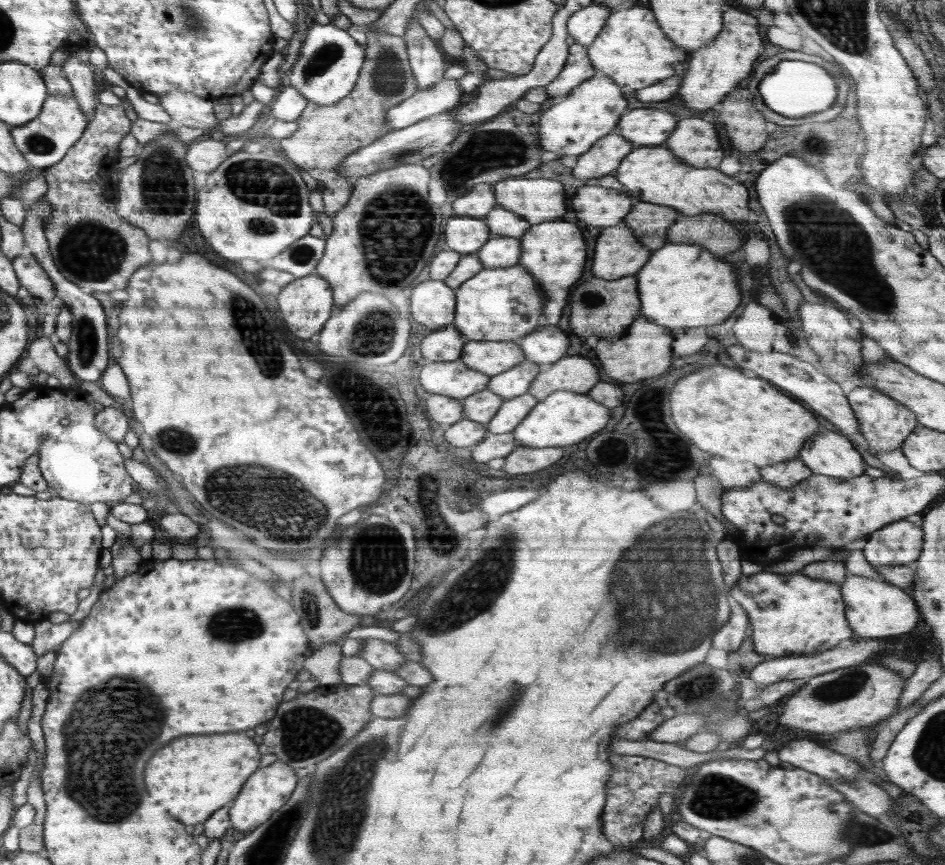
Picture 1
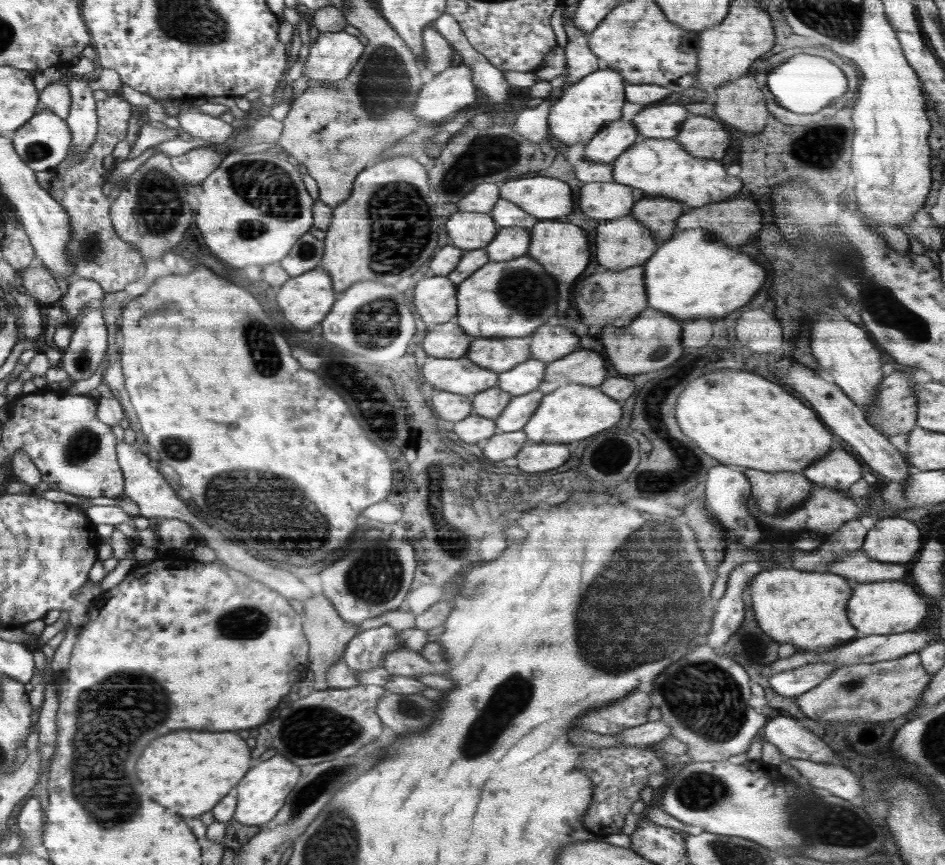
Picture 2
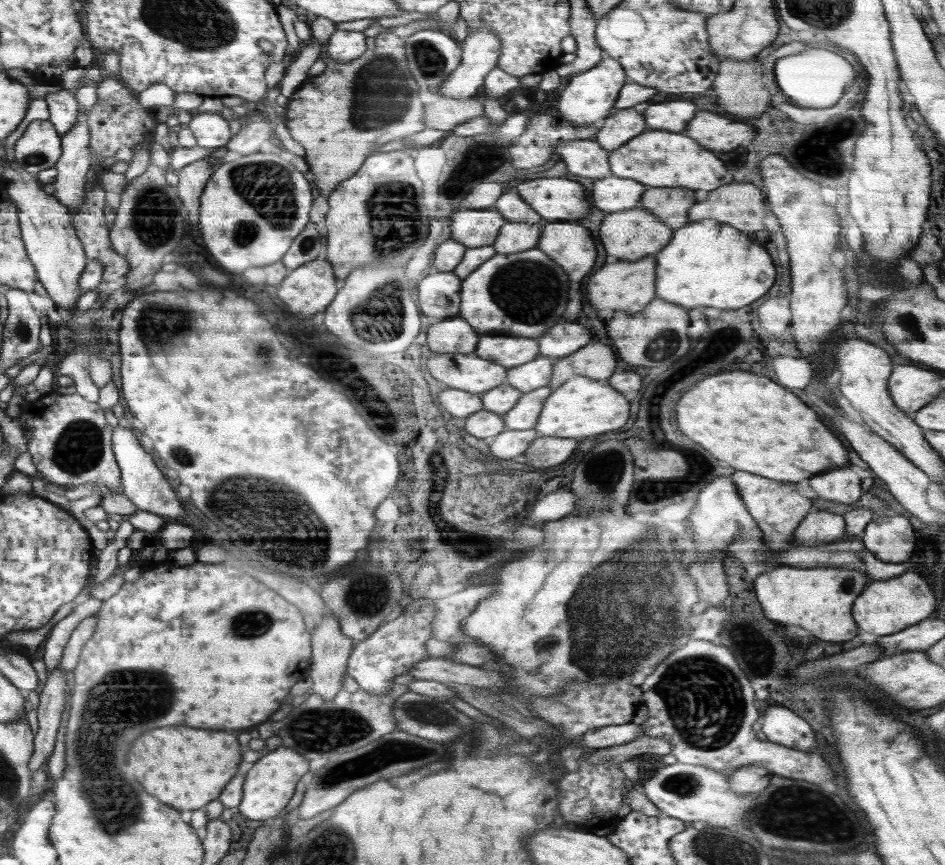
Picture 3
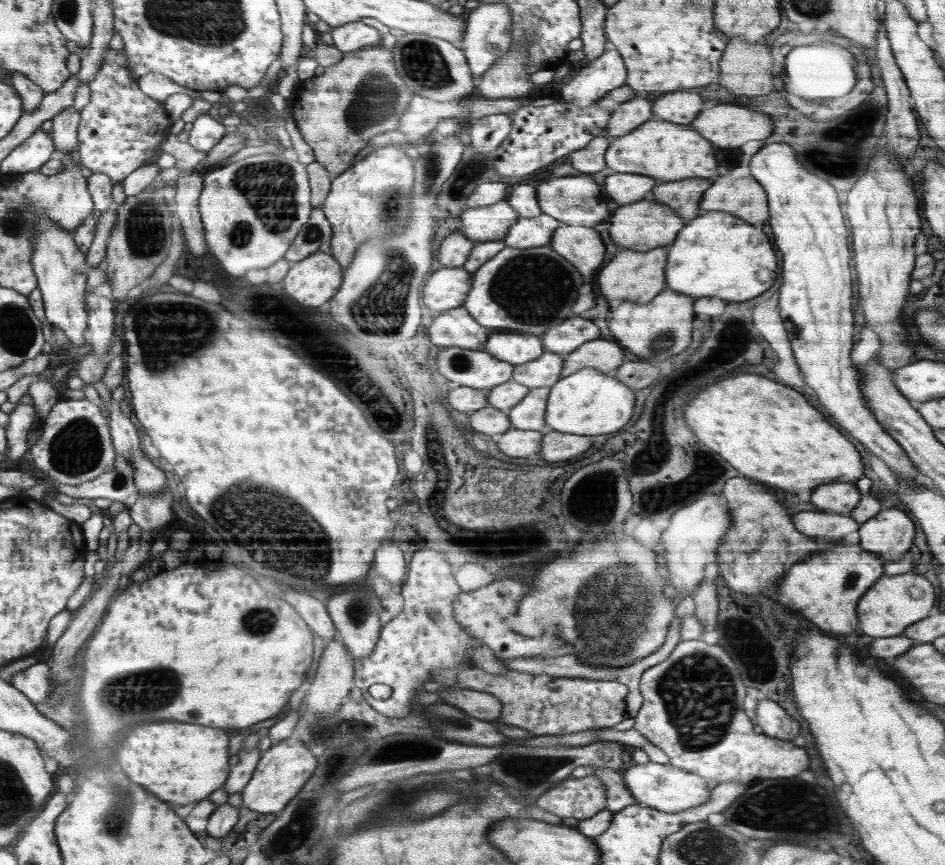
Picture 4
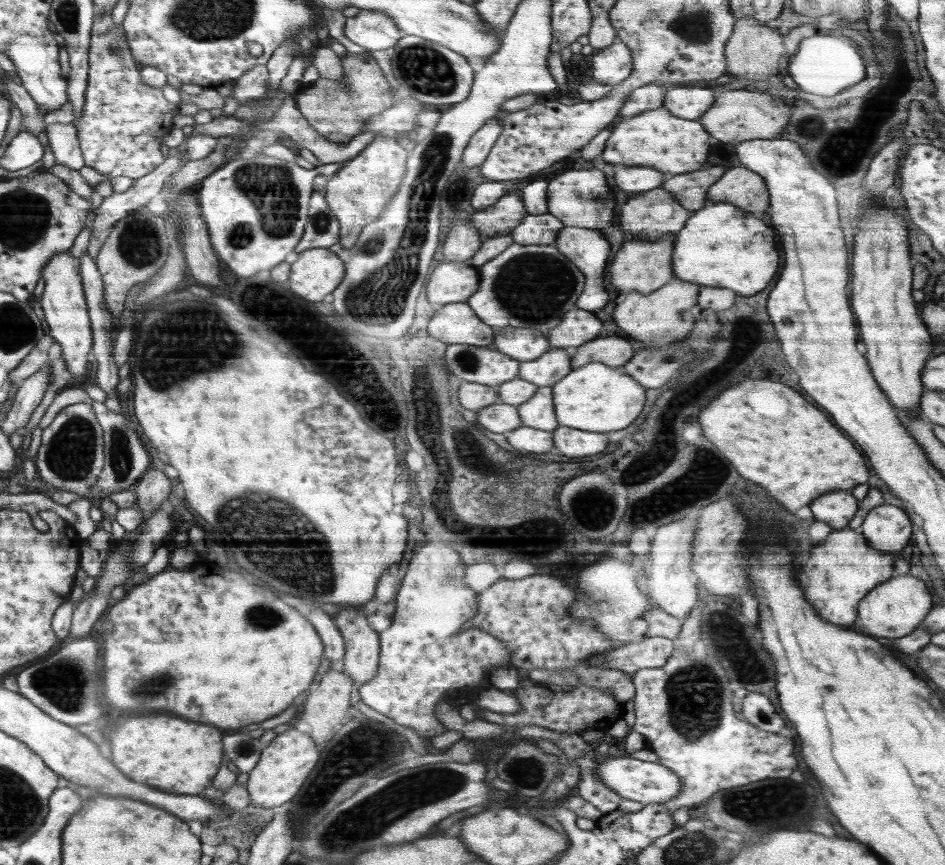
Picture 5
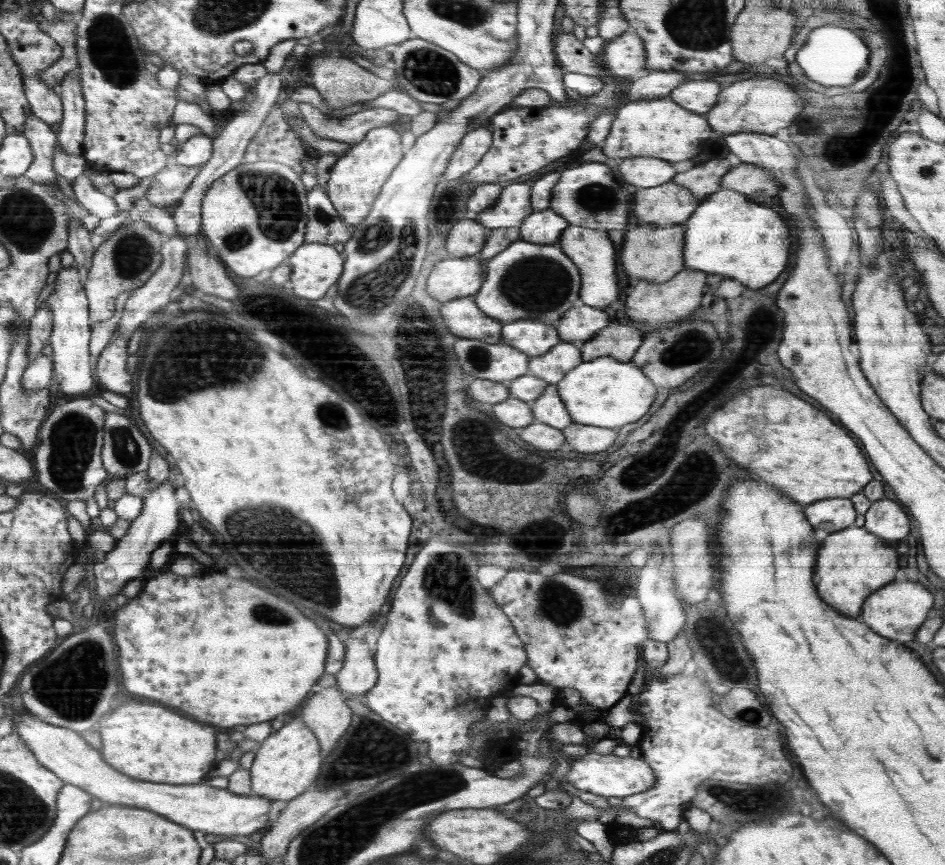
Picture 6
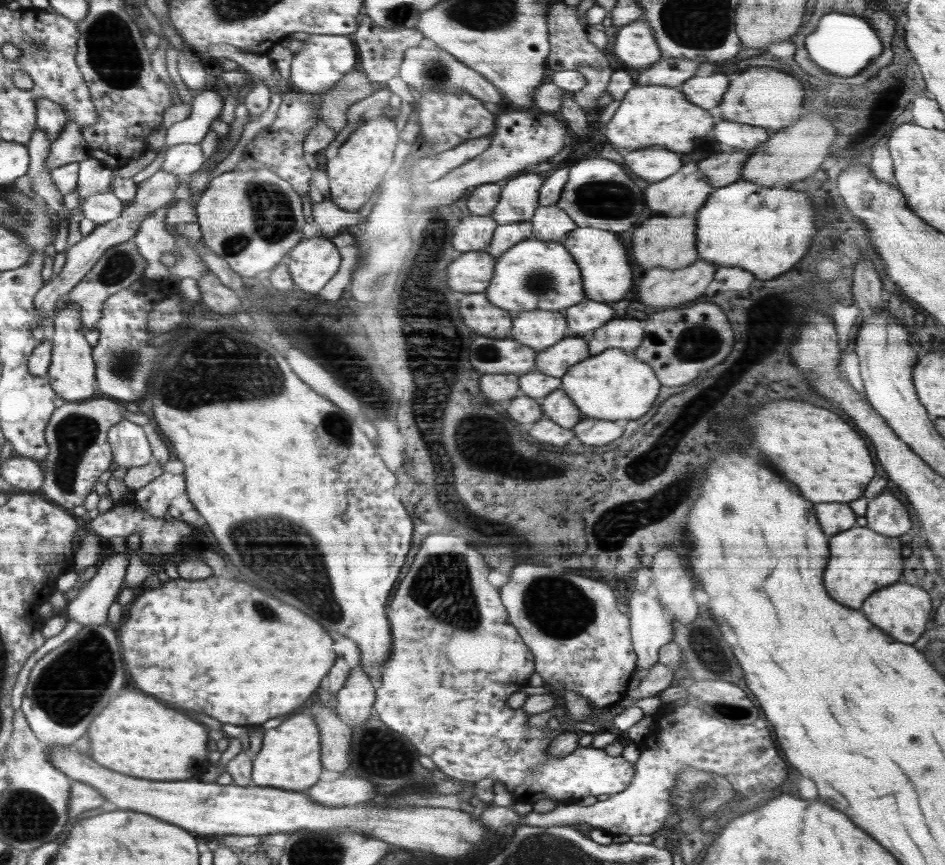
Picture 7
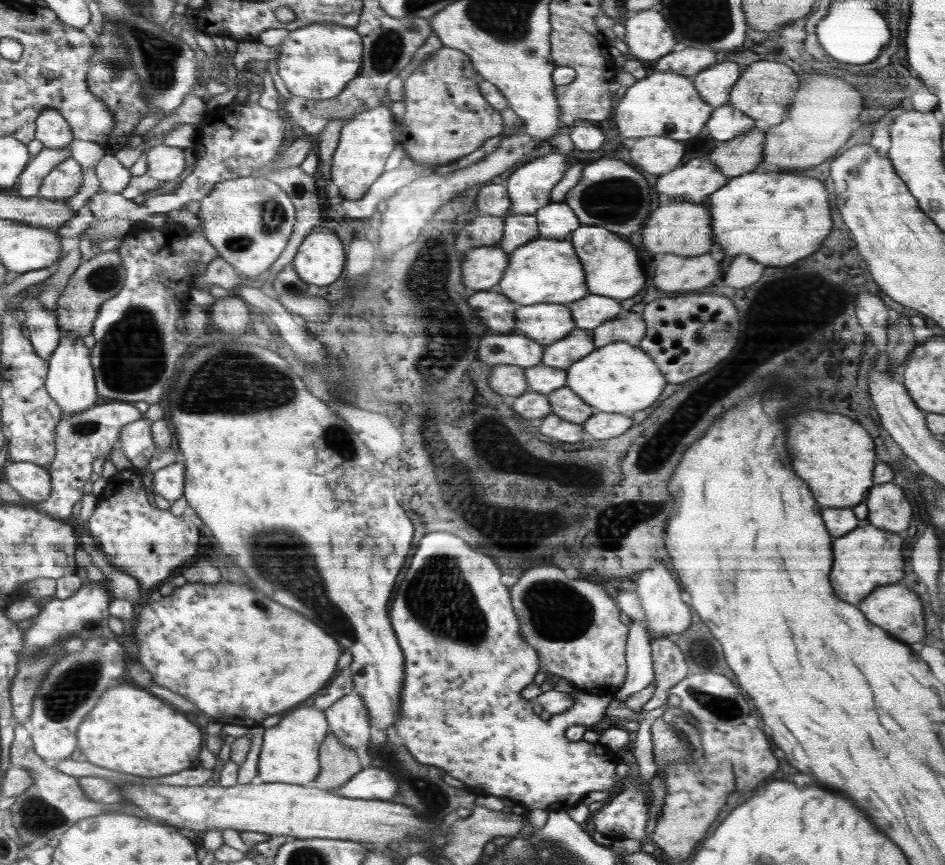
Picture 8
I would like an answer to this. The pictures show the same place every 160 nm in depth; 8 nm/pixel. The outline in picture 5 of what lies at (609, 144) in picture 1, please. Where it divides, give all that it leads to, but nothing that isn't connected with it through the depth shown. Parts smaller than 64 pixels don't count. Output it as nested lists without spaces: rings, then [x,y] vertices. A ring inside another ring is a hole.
[[[659,82],[645,84],[633,90],[619,111],[620,118],[628,119],[640,115],[640,112],[646,112],[648,108],[662,107],[666,90],[668,90],[666,85],[659,84]],[[660,86],[664,86],[664,88],[660,88]]]

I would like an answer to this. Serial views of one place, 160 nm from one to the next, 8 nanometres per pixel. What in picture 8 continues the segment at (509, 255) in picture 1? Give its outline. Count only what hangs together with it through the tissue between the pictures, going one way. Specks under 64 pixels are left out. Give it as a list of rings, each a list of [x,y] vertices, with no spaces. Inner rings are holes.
[[[563,201],[550,202],[533,215],[537,218],[539,236],[548,239],[568,238],[581,225],[574,211]]]

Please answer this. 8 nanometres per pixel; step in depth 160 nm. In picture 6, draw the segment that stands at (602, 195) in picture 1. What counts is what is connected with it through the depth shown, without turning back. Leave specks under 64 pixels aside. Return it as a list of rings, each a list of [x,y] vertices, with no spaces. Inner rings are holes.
[[[624,158],[624,162],[618,168],[623,180],[637,188],[652,188],[660,186],[676,176],[676,170],[670,162],[658,160],[658,158]]]

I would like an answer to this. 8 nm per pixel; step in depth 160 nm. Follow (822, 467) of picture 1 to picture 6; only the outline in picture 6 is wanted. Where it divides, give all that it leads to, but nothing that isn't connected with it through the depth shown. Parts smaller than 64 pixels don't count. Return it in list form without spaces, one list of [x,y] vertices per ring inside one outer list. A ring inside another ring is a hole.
[[[832,498],[832,500],[820,500],[816,504],[810,504],[806,508],[806,518],[814,528],[832,534],[836,530],[844,530],[846,526],[850,526],[856,518],[856,510],[848,498],[846,500]]]

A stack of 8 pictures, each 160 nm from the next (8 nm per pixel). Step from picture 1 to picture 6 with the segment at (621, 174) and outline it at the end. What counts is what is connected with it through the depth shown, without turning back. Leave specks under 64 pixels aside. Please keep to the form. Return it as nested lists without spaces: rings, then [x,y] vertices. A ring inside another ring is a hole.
[[[669,96],[625,100],[616,108],[616,118],[604,144],[604,155],[608,158],[652,156],[668,162],[682,162],[698,156],[702,140],[711,138],[712,132],[705,116],[689,112]]]

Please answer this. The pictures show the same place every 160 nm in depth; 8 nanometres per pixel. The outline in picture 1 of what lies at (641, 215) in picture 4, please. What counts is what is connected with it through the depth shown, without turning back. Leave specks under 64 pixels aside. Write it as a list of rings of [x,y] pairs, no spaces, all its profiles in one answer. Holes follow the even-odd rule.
[[[628,226],[604,228],[595,250],[592,274],[604,280],[636,274],[652,254],[650,248],[636,240]]]

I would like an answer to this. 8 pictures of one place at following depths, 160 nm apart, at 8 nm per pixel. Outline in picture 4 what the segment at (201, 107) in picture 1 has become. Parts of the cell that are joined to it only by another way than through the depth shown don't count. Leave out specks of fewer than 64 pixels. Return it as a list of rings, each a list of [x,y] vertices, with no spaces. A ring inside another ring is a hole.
[[[205,113],[198,116],[187,130],[190,134],[188,144],[198,152],[207,154],[226,135],[228,129]]]

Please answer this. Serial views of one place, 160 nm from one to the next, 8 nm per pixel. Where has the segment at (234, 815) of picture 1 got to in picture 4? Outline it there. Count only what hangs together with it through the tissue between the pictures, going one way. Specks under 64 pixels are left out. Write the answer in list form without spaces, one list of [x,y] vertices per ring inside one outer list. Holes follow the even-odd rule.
[[[283,740],[264,751],[251,779],[241,792],[242,806],[256,812],[278,812],[300,792],[302,784],[312,776],[316,768],[316,758],[311,749],[300,740]]]

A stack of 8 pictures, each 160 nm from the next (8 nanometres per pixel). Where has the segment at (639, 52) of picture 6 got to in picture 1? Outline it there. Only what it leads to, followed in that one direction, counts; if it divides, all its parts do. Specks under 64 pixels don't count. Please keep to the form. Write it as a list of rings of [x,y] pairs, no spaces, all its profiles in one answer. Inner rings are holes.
[[[596,71],[592,78],[555,101],[554,105],[541,115],[538,127],[540,148],[545,152],[558,154],[558,158],[580,157],[597,140],[616,129],[624,112],[628,112],[627,108],[623,90],[609,76]]]

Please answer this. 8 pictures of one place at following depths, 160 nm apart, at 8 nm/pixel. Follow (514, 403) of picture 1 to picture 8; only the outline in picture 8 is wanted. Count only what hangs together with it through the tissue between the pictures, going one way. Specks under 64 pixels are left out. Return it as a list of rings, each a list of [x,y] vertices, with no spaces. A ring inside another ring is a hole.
[[[566,386],[552,391],[547,397],[552,408],[551,413],[574,424],[582,424],[596,412],[596,409],[586,404],[575,392],[572,392],[572,389]]]

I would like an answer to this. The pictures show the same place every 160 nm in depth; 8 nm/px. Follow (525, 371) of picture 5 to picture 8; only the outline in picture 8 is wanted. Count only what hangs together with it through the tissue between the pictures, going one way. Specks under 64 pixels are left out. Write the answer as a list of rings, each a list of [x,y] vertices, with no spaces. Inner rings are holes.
[[[575,328],[564,338],[545,346],[541,364],[565,370],[596,349],[586,329]]]

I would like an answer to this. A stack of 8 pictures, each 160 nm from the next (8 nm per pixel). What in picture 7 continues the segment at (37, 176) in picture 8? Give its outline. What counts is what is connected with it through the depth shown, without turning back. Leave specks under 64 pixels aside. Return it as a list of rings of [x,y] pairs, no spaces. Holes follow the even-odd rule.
[[[70,120],[59,139],[52,141],[47,167],[52,170],[66,163],[79,163],[89,156],[90,151],[80,128],[76,126],[74,120]]]

